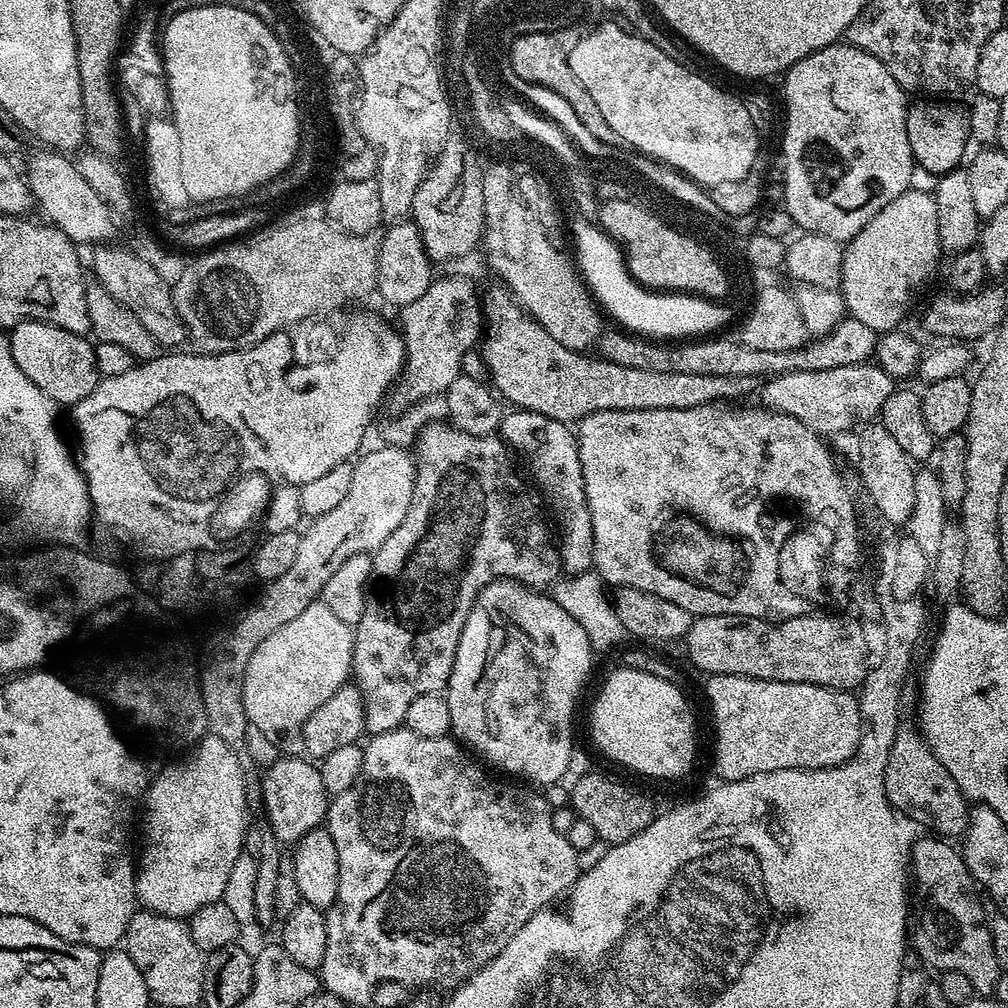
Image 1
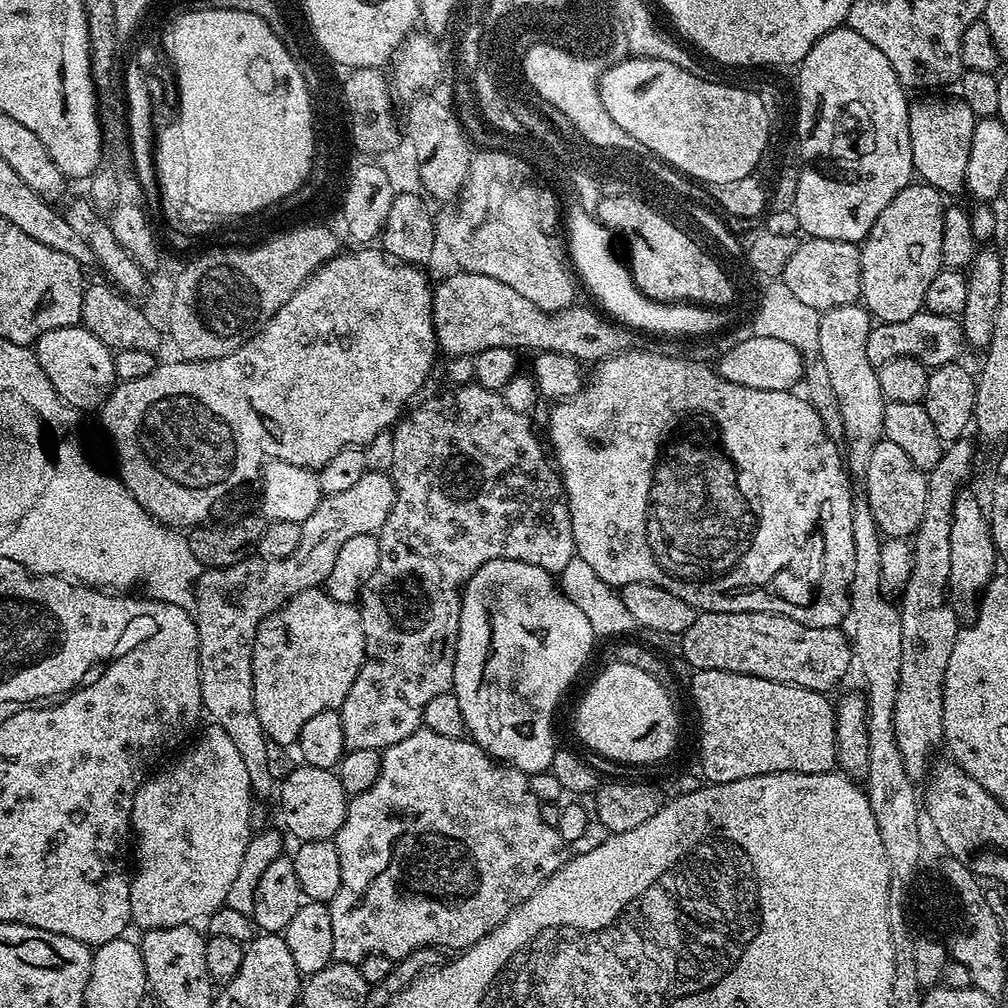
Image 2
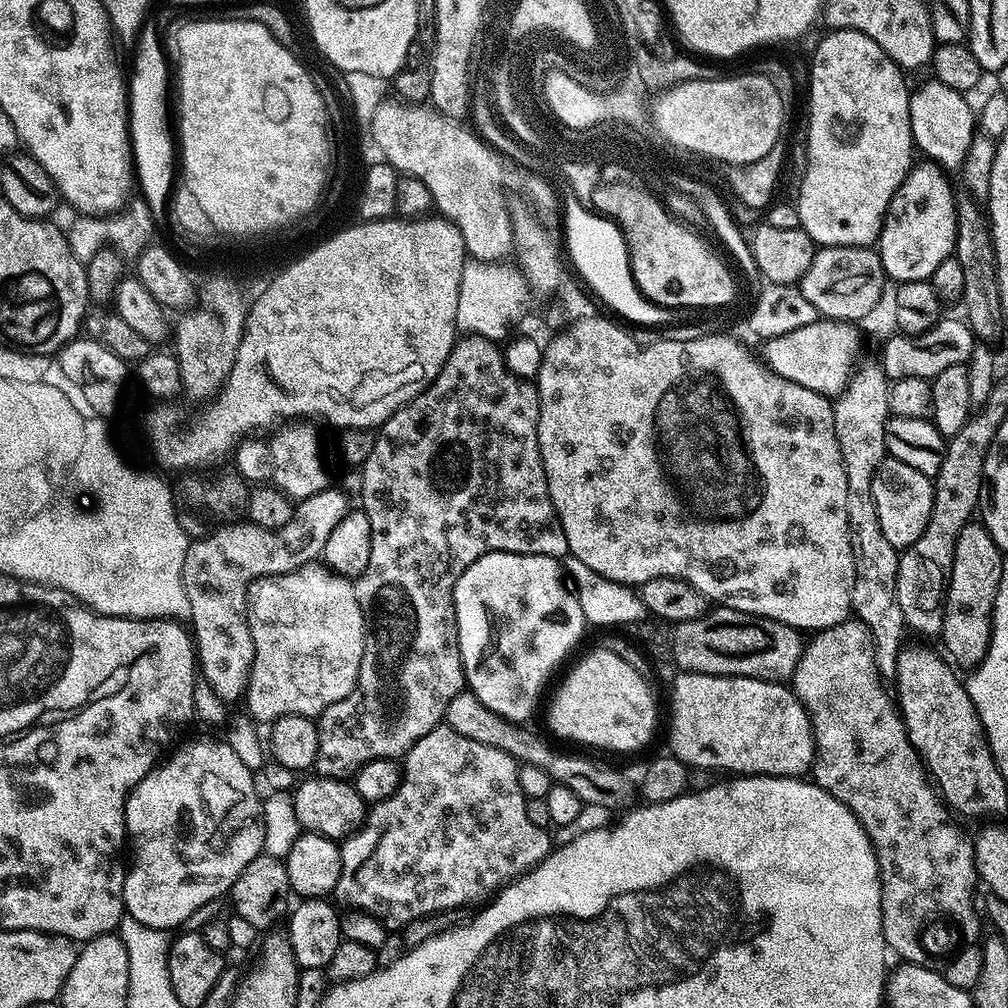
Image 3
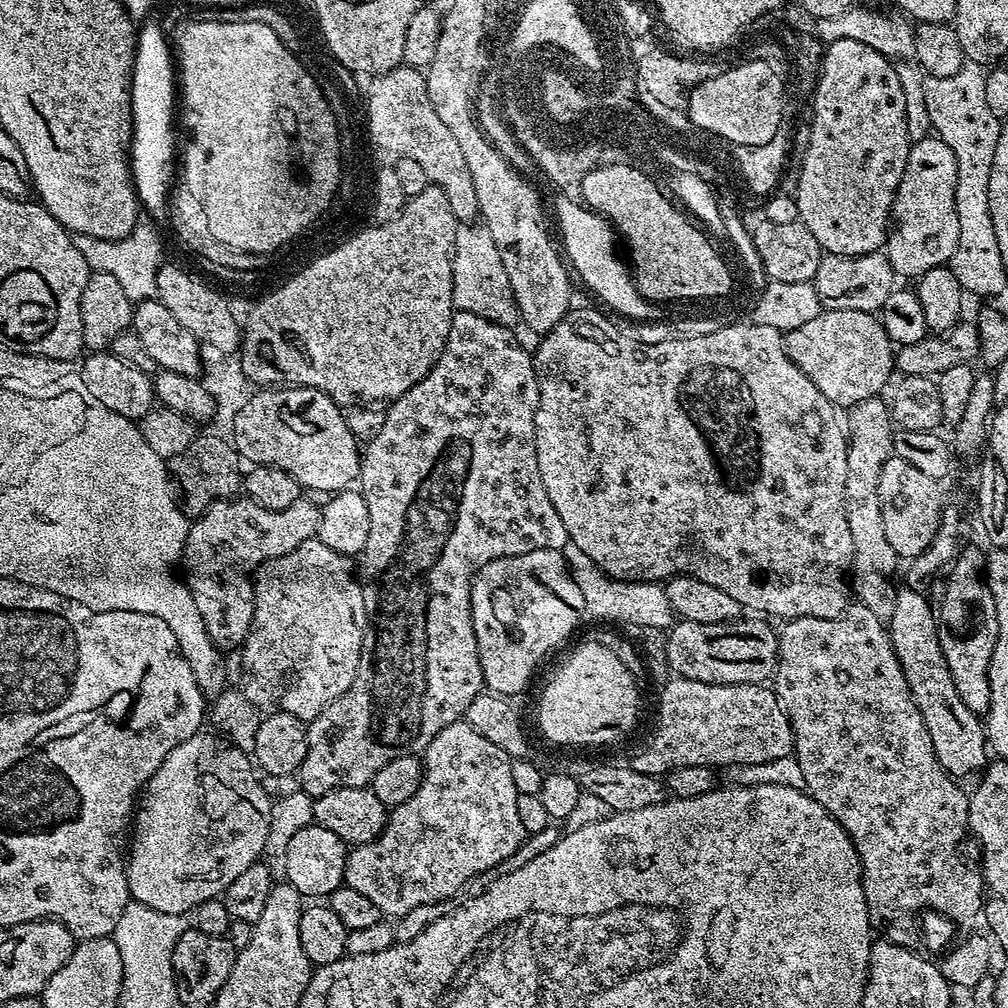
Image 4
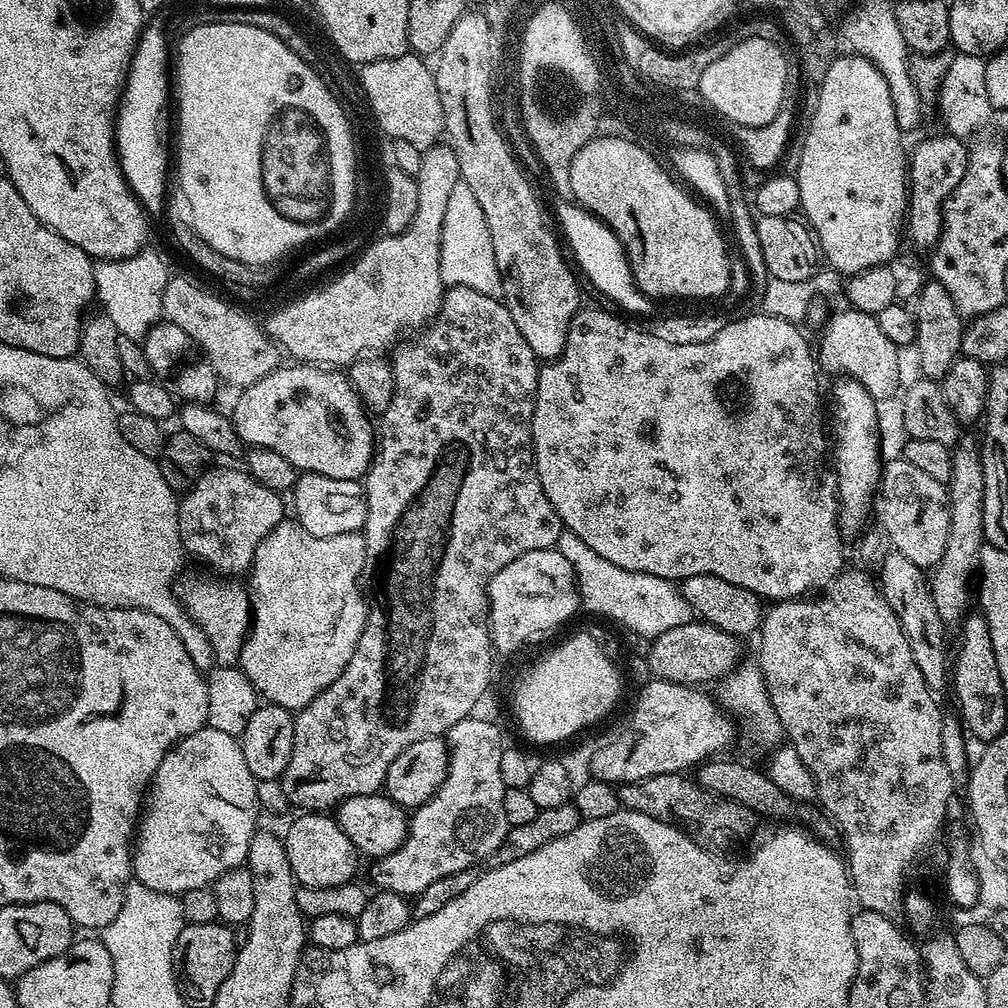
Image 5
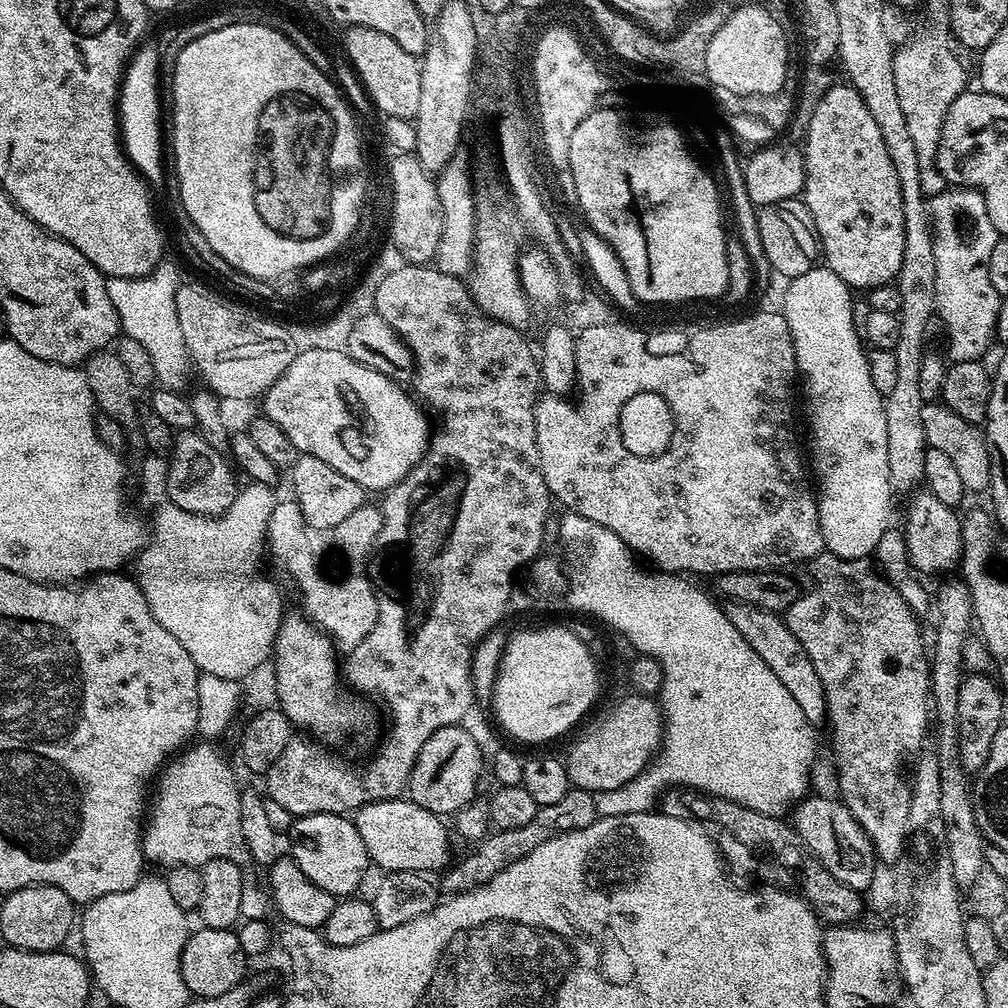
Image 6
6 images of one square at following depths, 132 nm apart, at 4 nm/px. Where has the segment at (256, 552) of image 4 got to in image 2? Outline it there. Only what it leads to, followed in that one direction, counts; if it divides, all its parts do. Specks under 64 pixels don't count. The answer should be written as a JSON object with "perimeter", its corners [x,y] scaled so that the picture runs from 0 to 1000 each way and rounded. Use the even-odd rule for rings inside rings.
{"perimeter":[[[367,466],[347,486],[339,486],[339,490],[327,490],[318,495],[316,502],[298,521],[300,538],[292,550],[279,556],[265,556],[256,550],[223,563],[207,563],[199,566],[194,574],[194,627],[198,642],[198,697],[201,705],[210,709],[209,717],[213,721],[224,724],[228,736],[240,748],[240,756],[244,759],[244,768],[248,768],[248,780],[251,791],[255,795],[271,793],[275,781],[275,771],[270,771],[270,750],[266,747],[268,735],[260,724],[260,716],[256,716],[256,708],[252,704],[252,677],[250,676],[250,646],[254,636],[254,624],[269,607],[274,607],[288,593],[292,593],[305,583],[317,583],[327,564],[331,563],[331,554],[335,554],[335,546],[351,530],[376,529],[377,523],[391,500],[393,487],[389,481],[388,471],[381,472],[373,466]]]}

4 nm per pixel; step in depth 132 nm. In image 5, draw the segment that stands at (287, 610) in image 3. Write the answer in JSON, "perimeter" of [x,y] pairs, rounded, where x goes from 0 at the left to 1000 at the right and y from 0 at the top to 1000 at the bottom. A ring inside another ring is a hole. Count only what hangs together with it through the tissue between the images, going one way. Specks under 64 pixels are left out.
{"perimeter":[[[283,514],[260,534],[248,564],[248,622],[236,661],[265,697],[287,704],[303,702],[343,665],[365,615],[365,600],[358,579],[362,554],[360,527],[315,534],[293,515]]]}

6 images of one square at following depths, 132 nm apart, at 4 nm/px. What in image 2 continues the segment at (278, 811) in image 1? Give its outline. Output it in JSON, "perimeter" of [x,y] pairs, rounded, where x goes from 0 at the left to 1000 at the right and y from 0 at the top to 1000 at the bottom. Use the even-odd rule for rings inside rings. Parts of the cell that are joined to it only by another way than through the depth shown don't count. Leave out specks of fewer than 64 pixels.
{"perimeter":[[[307,758],[297,761],[277,775],[278,810],[287,827],[295,829],[295,834],[329,833],[343,812],[347,791],[339,784],[339,776],[330,763],[313,762]]]}

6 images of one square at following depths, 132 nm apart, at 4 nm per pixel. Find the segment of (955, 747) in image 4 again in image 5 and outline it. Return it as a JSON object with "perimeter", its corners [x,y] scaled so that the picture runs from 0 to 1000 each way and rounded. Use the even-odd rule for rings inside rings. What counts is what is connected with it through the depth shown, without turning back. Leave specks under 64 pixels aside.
{"perimeter":[[[888,546],[878,547],[871,563],[871,582],[879,597],[883,597],[895,621],[895,629],[899,629],[899,637],[903,637],[903,649],[907,649],[907,657],[911,657],[911,665],[915,665],[915,673],[919,673],[919,681],[926,688],[933,688],[942,675],[942,639],[940,643],[940,631],[937,628],[939,627],[938,620],[935,613],[931,613],[931,601],[927,601],[922,572],[918,564],[907,562],[903,554]]]}

